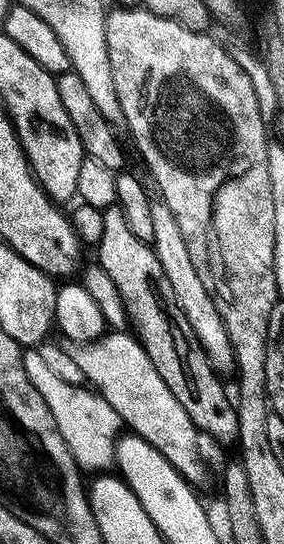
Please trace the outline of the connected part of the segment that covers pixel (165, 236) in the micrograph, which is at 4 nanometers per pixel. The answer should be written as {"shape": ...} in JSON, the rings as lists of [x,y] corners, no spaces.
{"shape":[[[163,199],[153,200],[151,205],[154,222],[153,248],[162,263],[162,269],[174,291],[175,301],[182,307],[183,314],[194,329],[194,335],[198,335],[200,345],[206,351],[206,355],[212,361],[212,368],[221,375],[227,375],[236,369],[236,352],[230,343],[230,335],[226,331],[226,323],[210,295],[206,291],[206,283],[202,283],[202,275],[194,267],[194,259],[190,259],[189,248],[182,237],[182,229],[174,218]]]}

